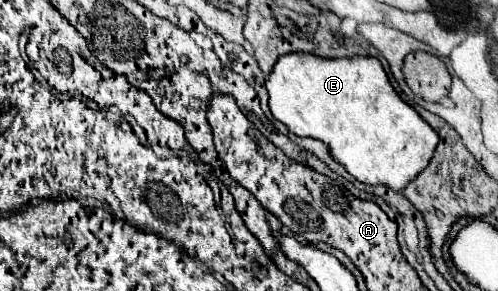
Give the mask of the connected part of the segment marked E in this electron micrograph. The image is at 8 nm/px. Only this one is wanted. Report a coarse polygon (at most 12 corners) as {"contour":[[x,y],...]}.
{"contour":[[289,53],[265,87],[275,119],[395,191],[437,131],[377,57]]}

